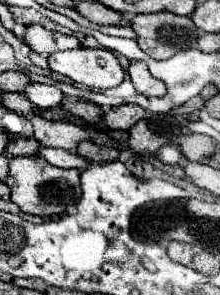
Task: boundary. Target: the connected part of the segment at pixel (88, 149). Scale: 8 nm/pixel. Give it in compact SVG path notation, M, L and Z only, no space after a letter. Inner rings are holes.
M81 141L77 153L93 163L105 163L105 161L119 159L119 151L115 147L101 147L101 145L95 145L93 141Z

